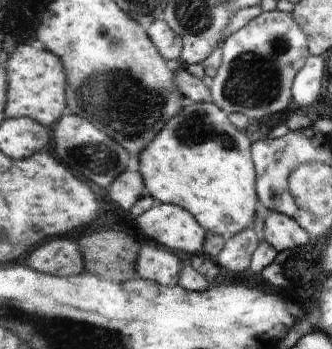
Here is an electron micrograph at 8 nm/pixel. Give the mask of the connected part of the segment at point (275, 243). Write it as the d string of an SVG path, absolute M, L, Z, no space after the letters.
M270 211L264 219L263 238L278 252L303 246L310 239L300 223L275 211Z

